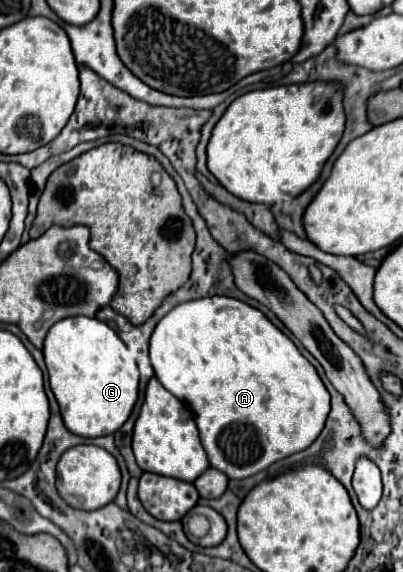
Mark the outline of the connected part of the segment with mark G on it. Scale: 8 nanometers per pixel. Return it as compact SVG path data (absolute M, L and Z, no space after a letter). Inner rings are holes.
M70 317L54 323L44 341L50 387L58 399L64 425L82 437L102 437L118 431L138 399L138 365L118 333L92 317Z

